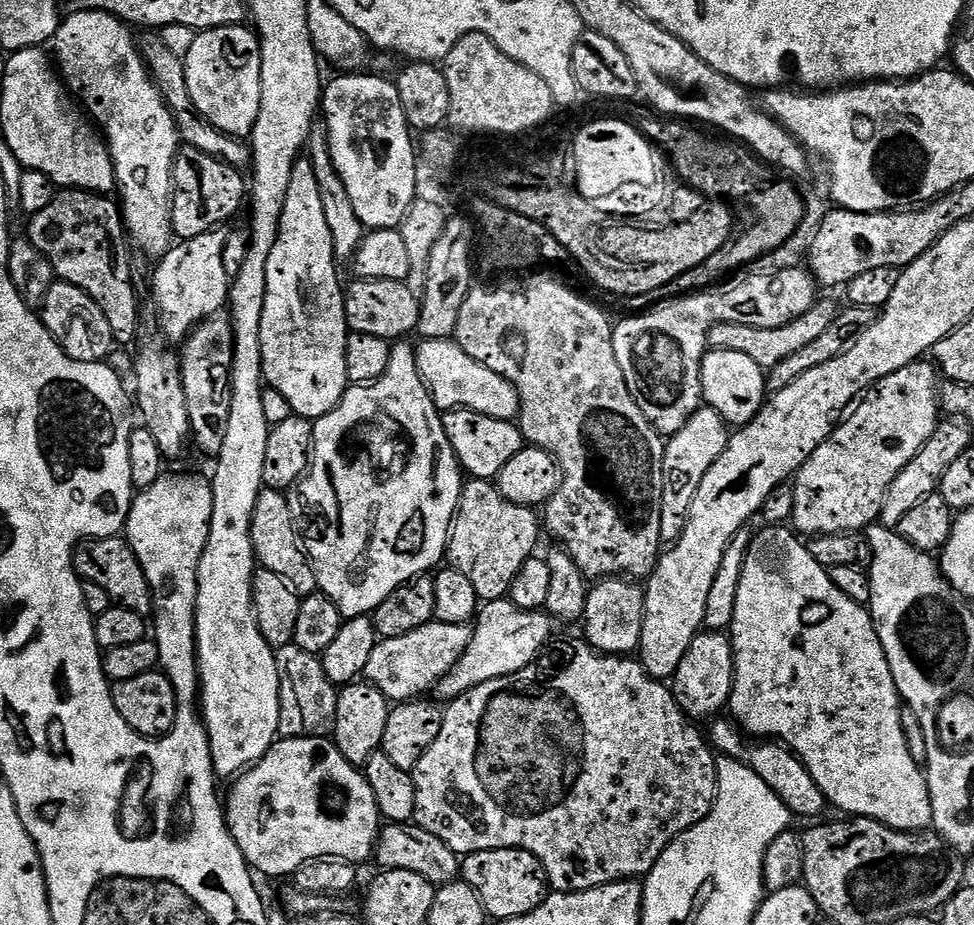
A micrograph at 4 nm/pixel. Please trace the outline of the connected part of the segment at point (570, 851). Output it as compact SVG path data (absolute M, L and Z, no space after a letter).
M556 638L534 662L530 662L522 670L494 678L490 682L482 682L482 686L474 686L444 708L444 721L438 742L434 742L434 746L430 746L426 754L422 754L422 762L418 762L412 772L412 781L416 787L414 820L422 830L446 842L448 849L461 858L471 852L495 848L521 848L534 854L534 858L538 858L538 862L542 862L546 870L552 892L581 892L619 880L643 878L656 865L666 846L670 846L672 840L677 840L686 830L705 820L716 804L717 757L705 733L703 736L696 728L699 727L685 716L673 698L671 687L648 673L639 659L605 656L603 652L591 648L583 638Z

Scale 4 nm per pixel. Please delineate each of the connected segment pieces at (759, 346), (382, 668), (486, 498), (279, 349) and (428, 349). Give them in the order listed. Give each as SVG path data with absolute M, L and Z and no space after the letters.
M823 300L813 304L810 310L806 310L806 314L794 318L794 322L786 322L786 326L759 328L758 326L742 326L734 322L715 324L708 332L709 349L714 352L746 354L746 358L758 362L758 366L765 370L778 366L778 362L790 358L790 354L795 354L808 343L814 342L829 328L830 322L834 322L838 311L837 305L834 306L830 301Z
M433 622L418 630L410 630L410 634L402 634L398 638L380 640L374 646L374 654L370 654L370 662L366 662L363 679L372 684L390 702L403 702L423 697L431 693L444 675L456 665L458 658L472 641L472 628L467 624L441 624Z
M469 479L460 489L460 505L456 507L456 519L452 521L452 530L448 533L446 560L451 567L466 574L481 602L502 600L507 597L518 570L522 570L527 560L533 559L535 552L532 551L540 536L542 537L542 524L533 509L514 506L514 502L502 498L491 480Z
M307 158L297 160L290 190L286 194L286 206L282 210L282 222L278 230L278 242L270 250L270 262L266 262L266 306L262 310L262 366L267 387L282 394L293 413L305 416L313 422L336 408L350 385L346 374L346 342L350 329L344 309L345 289L340 288L336 277L338 261L334 254L330 226L326 226L326 213L322 211L322 198L318 194L318 182L314 179L314 166Z
M455 339L420 340L415 349L418 374L441 413L465 408L499 420L515 421L519 417L520 399L514 386L510 386L510 382L506 382L502 374L494 374L490 366L474 362L474 358L470 358L470 354L466 354L466 350L462 350Z

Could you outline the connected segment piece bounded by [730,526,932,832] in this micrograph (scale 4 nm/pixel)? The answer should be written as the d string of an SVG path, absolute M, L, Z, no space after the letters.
M764 526L761 532L753 535L749 542L749 550L745 556L745 564L742 566L741 581L738 582L737 601L734 602L734 618L732 619L732 627L730 629L730 639L732 641L732 653L736 659L736 673L732 679L732 698L730 701L730 716L733 721L749 737L760 736L756 738L771 738L773 741L779 742L785 748L795 752L798 759L806 766L806 770L814 778L814 782L822 790L825 801L829 805L832 804L836 808L841 808L841 813L847 814L849 817L865 816L871 820L882 822L891 828L897 828L900 832L919 832L927 829L932 823L932 807L930 806L930 794L928 793L928 777L922 771L921 765L914 762L914 758L910 758L910 749L906 747L906 737L902 735L902 722L900 721L900 709L902 701L896 683L894 682L894 674L890 674L890 662L886 662L886 654L882 650L882 642L878 642L878 634L876 627L872 621L872 613L865 605L850 602L850 598L846 598L846 594L842 594L842 590L838 590L838 586L834 586L834 582L830 582L828 577L828 569L821 566L818 562L814 562L814 558L810 554L807 543L791 527L788 526Z

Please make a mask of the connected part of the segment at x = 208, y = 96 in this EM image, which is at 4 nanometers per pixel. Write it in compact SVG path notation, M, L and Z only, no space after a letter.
M251 27L215 28L192 37L188 53L182 57L186 86L194 106L219 131L251 137L260 109L260 42Z

